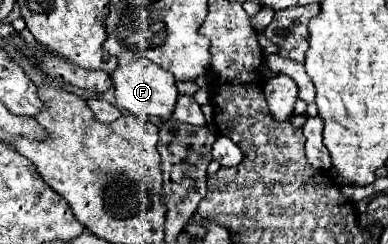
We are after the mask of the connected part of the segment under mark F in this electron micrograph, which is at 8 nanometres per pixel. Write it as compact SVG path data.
M136 60L128 66L118 66L112 74L112 82L116 88L116 106L118 108L124 108L142 118L158 116L162 120L168 120L170 114L174 112L176 98L178 98L174 76L170 76L170 72L158 68L156 64L150 64L148 60Z

